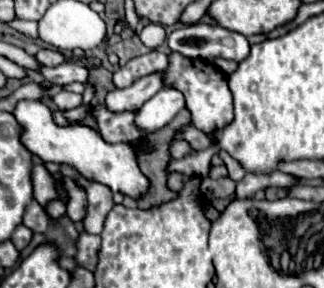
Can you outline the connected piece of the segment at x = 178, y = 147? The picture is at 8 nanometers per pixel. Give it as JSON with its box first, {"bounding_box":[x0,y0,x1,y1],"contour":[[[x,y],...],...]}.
{"bounding_box":[170,138,192,158],"contour":[[[174,138],[170,142],[170,158],[184,158],[192,152],[192,146],[186,142],[186,140],[178,140]]]}

